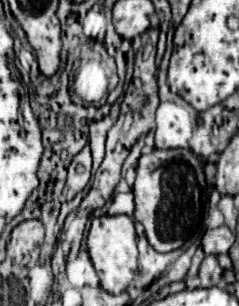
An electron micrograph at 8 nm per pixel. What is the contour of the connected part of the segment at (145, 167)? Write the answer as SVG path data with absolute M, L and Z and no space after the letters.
M188 148L176 150L152 150L142 156L136 168L134 182L136 210L134 218L144 224L148 242L158 252L170 252L180 248L196 230L200 230L208 212L208 190L204 178L204 164Z

